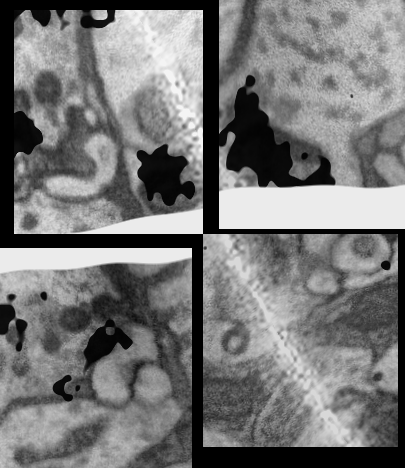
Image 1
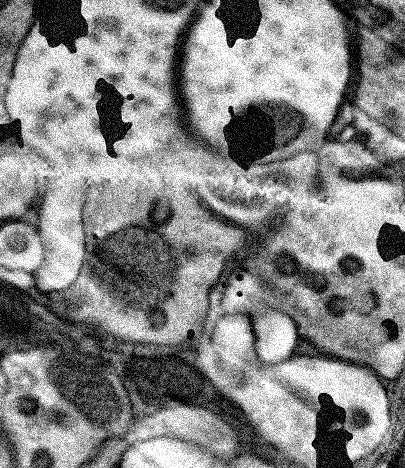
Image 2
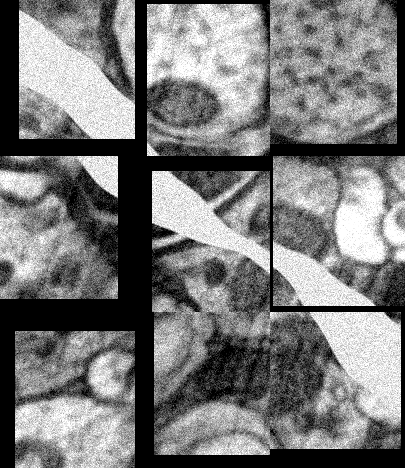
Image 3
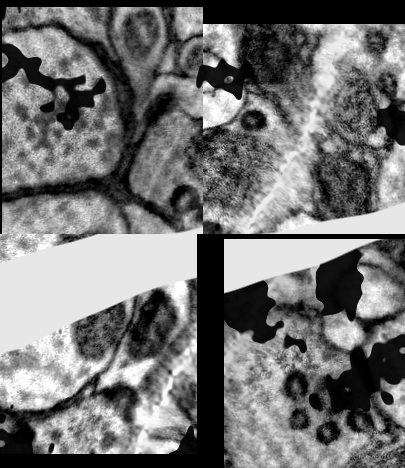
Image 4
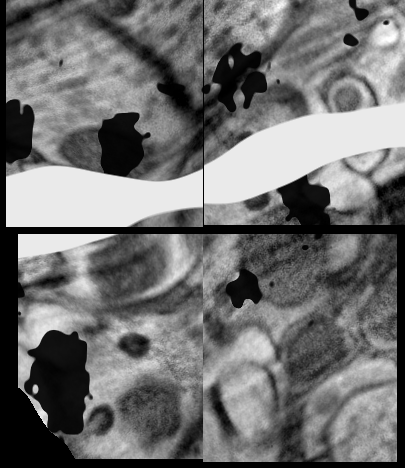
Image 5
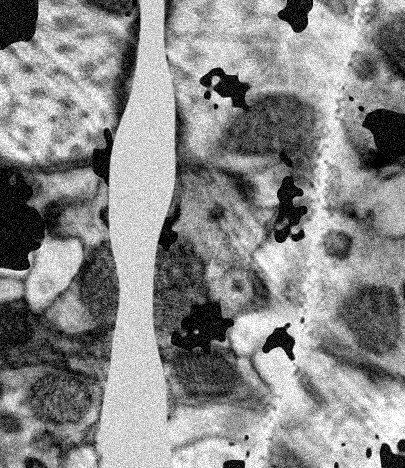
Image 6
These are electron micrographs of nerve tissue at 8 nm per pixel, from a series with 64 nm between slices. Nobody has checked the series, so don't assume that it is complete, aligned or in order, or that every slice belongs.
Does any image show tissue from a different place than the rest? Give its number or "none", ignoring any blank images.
none

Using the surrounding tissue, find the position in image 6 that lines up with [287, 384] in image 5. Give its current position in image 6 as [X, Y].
[247, 381]

